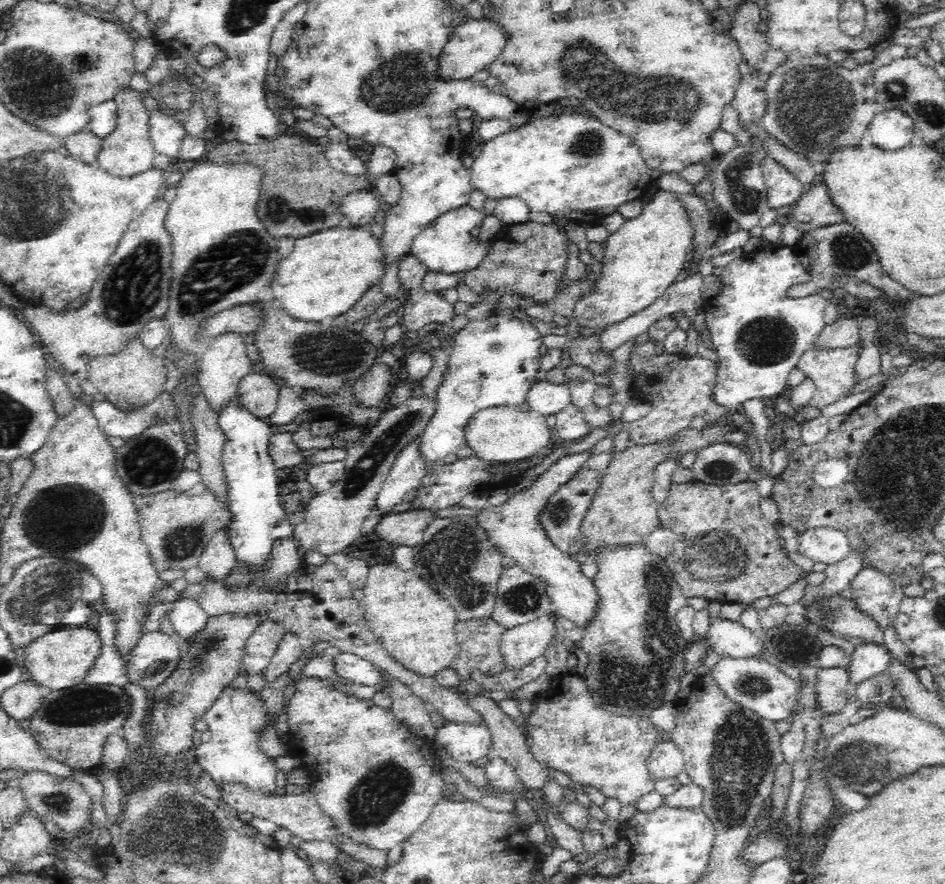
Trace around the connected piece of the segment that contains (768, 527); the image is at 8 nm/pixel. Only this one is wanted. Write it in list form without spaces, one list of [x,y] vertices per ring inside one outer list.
[[[694,480],[681,484],[670,482],[667,497],[659,502],[657,515],[660,524],[675,534],[673,552],[664,559],[684,596],[716,600],[722,604],[732,601],[747,603],[755,598],[774,596],[804,576],[805,572],[782,550],[777,525],[763,518],[760,498],[756,483],[749,480],[722,486]]]

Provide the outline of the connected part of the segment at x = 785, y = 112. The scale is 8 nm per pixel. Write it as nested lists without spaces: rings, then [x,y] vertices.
[[[788,54],[764,80],[766,110],[760,120],[761,127],[813,164],[821,165],[836,147],[860,143],[874,115],[880,111],[872,81],[872,70],[874,68],[863,68],[862,65],[856,65],[854,69],[843,68],[841,63],[833,62],[826,54]]]

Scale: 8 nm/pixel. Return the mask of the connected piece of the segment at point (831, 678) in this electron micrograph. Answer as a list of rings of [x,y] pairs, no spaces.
[[[826,667],[817,672],[815,682],[818,692],[818,706],[822,714],[830,715],[840,710],[848,702],[845,690],[848,690],[849,668]]]

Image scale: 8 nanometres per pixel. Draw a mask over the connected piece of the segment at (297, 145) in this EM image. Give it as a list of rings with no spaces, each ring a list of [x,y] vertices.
[[[280,134],[276,140],[266,144],[245,144],[232,142],[207,142],[206,160],[223,163],[224,161],[250,161],[262,165],[266,176],[262,186],[262,202],[258,206],[258,214],[262,214],[262,222],[273,237],[302,238],[316,234],[322,230],[344,225],[345,218],[340,212],[340,201],[354,191],[373,187],[369,175],[352,176],[334,170],[326,162],[316,162],[316,156],[323,153],[324,148],[314,144],[306,145],[306,141],[297,141],[291,136]]]

